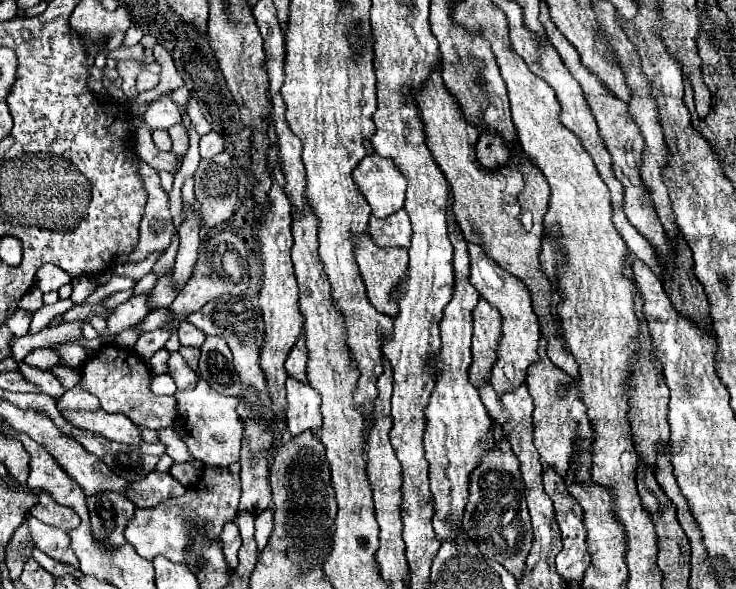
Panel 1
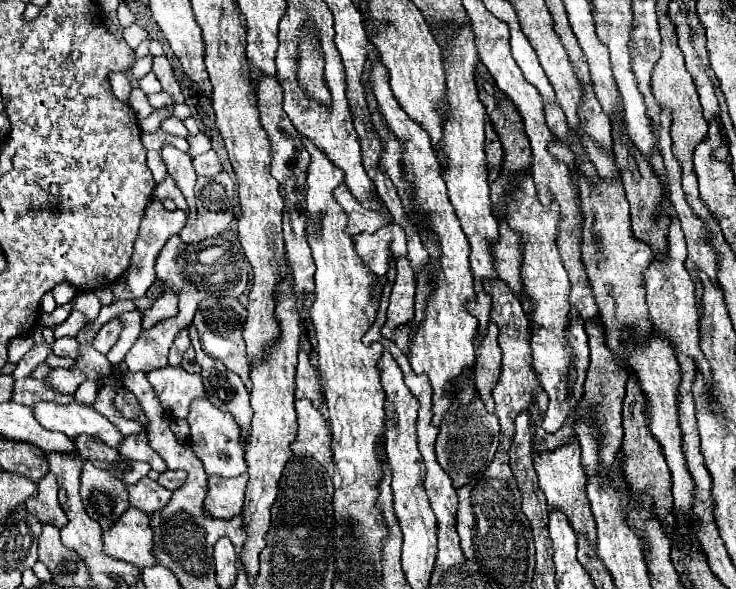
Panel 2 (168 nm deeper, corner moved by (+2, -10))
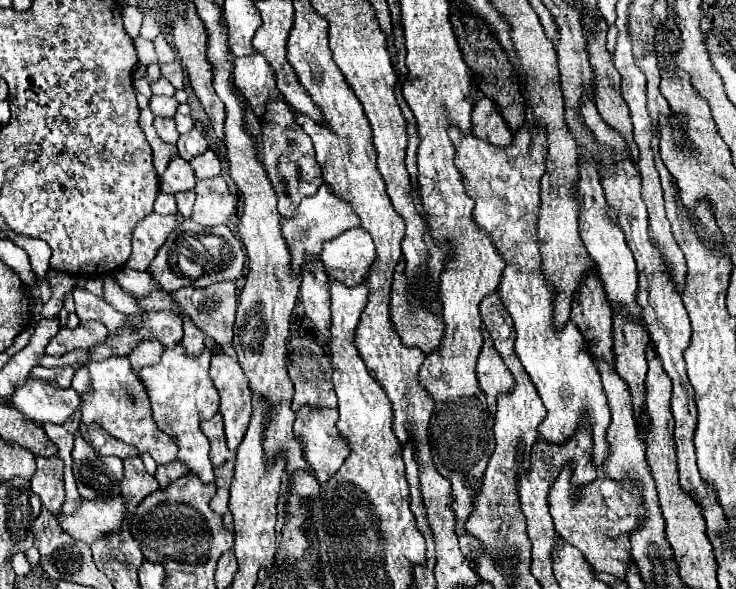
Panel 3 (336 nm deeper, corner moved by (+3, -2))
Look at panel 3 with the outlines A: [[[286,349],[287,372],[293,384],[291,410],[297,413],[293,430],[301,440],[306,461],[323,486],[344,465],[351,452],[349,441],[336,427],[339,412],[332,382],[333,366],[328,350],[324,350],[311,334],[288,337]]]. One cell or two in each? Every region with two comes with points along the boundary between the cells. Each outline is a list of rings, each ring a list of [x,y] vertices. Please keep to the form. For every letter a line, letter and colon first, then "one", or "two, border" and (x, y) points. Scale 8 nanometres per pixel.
A: two, border (336, 408), (311, 408), (308, 405), (304, 405), (297, 413)

